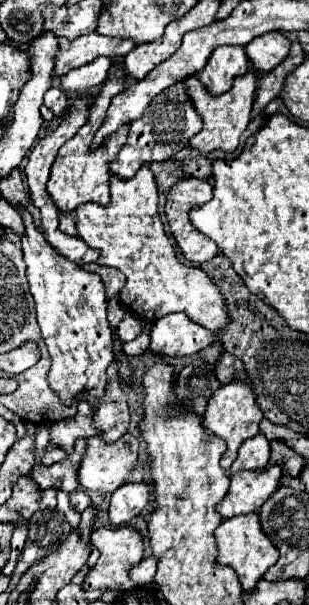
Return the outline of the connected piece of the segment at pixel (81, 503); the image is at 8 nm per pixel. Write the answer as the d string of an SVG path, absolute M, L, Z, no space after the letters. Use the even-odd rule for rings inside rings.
M78 490L78 492L72 492L72 494L70 494L70 504L72 504L72 508L74 508L74 510L84 512L92 502L90 502L90 496L88 496L86 492Z

